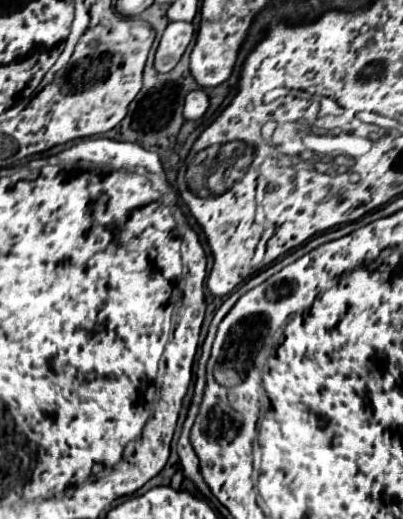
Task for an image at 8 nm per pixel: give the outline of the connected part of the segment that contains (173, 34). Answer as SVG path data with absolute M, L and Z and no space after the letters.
M186 21L168 23L154 57L154 67L158 73L168 73L180 61L182 53L186 51L192 39L192 33L194 33L192 23L186 23Z

